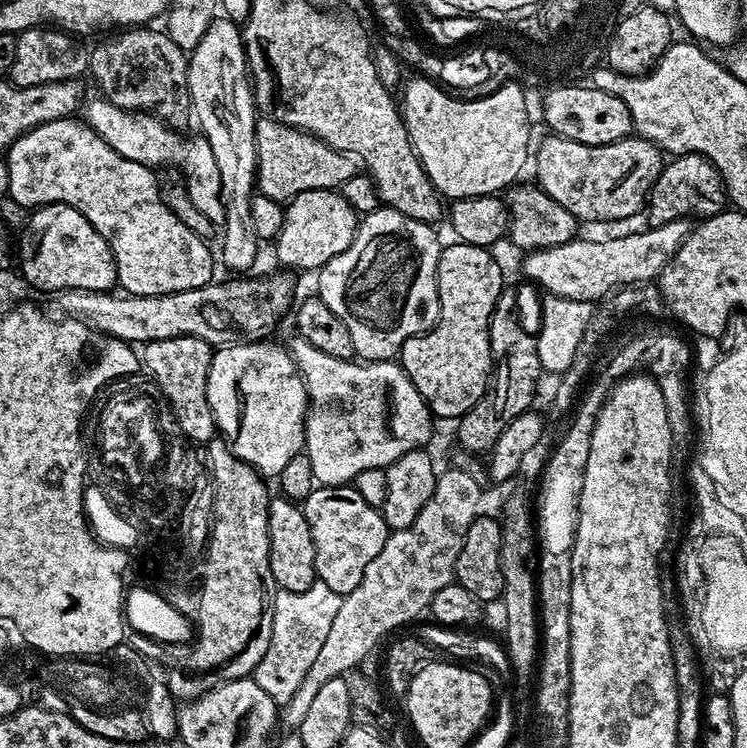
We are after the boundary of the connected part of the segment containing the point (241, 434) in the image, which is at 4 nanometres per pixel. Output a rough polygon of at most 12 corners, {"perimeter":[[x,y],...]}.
{"perimeter":[[269,342],[213,351],[219,435],[265,478],[304,452],[308,391]]}

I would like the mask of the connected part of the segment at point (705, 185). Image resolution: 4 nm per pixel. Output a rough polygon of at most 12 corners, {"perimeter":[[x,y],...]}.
{"perimeter":[[704,156],[669,159],[646,201],[655,226],[725,211],[728,192]]}

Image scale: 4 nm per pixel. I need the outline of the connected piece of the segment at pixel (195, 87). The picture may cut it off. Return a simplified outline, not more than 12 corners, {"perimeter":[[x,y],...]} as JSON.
{"perimeter":[[217,18],[188,56],[186,96],[218,162],[218,256],[262,241],[250,202],[258,109],[241,25]]}

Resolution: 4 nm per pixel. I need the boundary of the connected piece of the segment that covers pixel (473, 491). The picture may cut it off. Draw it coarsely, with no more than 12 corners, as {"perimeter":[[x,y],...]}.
{"perimeter":[[437,475],[406,530],[389,531],[341,599],[288,703],[292,730],[325,682],[453,583],[482,485]]}

